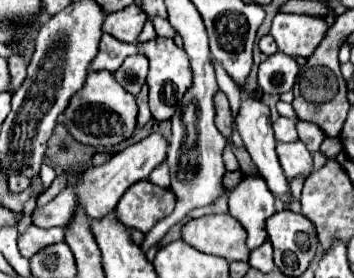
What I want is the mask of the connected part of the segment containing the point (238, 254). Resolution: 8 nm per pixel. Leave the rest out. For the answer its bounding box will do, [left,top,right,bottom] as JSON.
[182,214,251,262]

